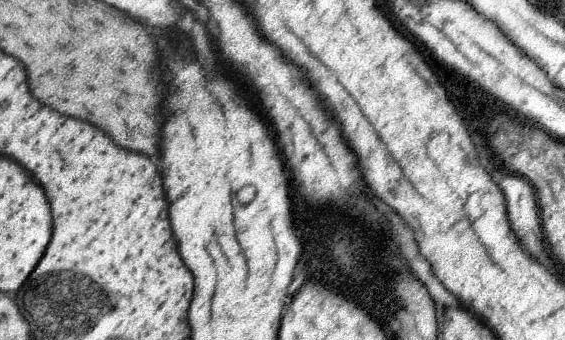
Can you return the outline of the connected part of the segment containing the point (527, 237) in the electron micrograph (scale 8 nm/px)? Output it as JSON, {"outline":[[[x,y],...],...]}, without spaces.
{"outline":[[[508,173],[502,175],[500,183],[510,203],[510,223],[514,223],[514,231],[518,231],[518,239],[526,243],[526,251],[530,251],[534,259],[544,259],[546,255],[542,247],[542,227],[540,227],[538,205],[532,187],[526,183],[526,179]]]}

